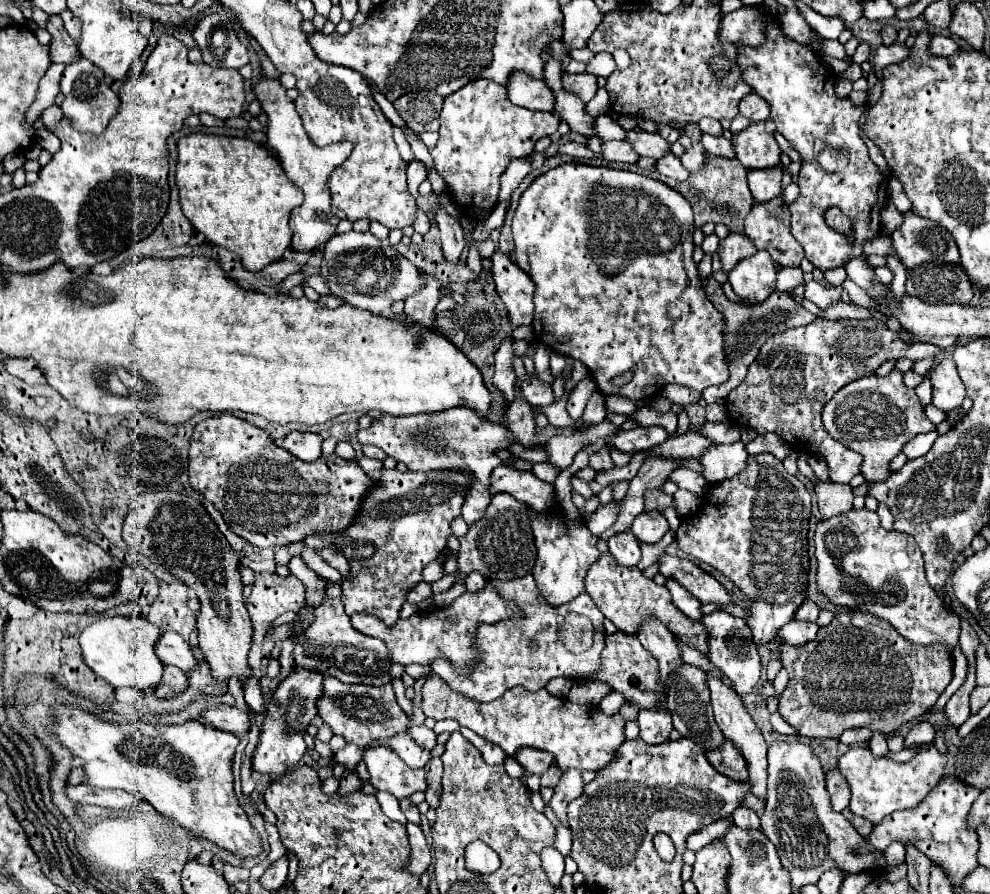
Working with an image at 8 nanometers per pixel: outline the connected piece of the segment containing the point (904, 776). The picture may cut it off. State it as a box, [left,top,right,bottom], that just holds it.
[839,744,949,824]

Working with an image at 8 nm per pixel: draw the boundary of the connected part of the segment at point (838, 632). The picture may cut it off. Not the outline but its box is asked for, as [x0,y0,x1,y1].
[779,612,951,738]

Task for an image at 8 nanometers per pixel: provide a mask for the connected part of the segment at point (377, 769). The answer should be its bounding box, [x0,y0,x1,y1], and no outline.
[363,748,425,800]

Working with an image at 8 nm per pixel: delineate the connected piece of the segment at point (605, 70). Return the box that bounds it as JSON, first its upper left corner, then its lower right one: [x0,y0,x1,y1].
[587,52,615,76]

